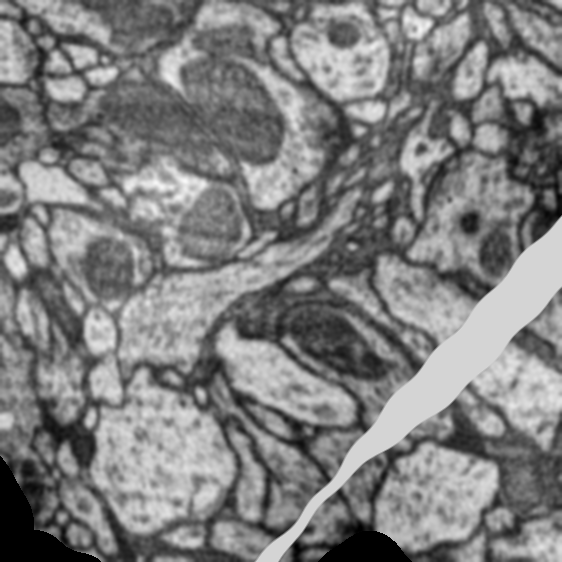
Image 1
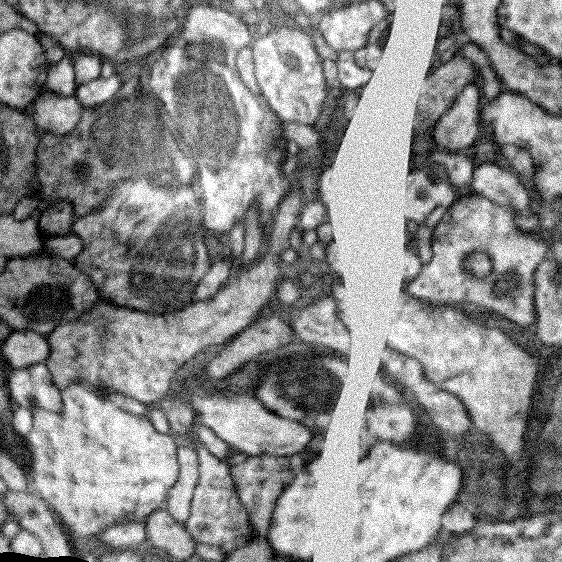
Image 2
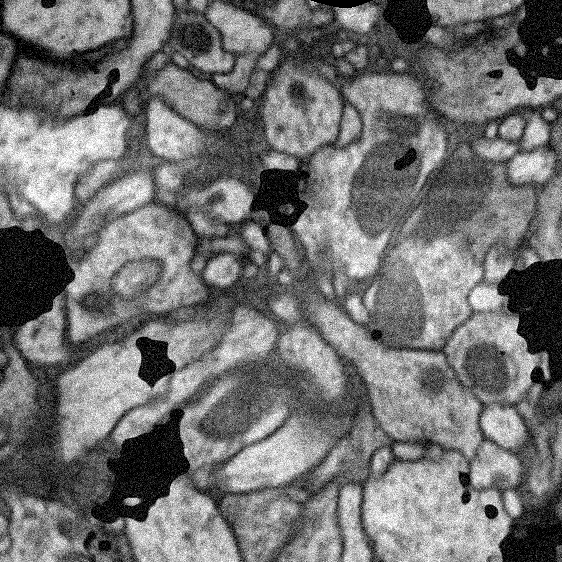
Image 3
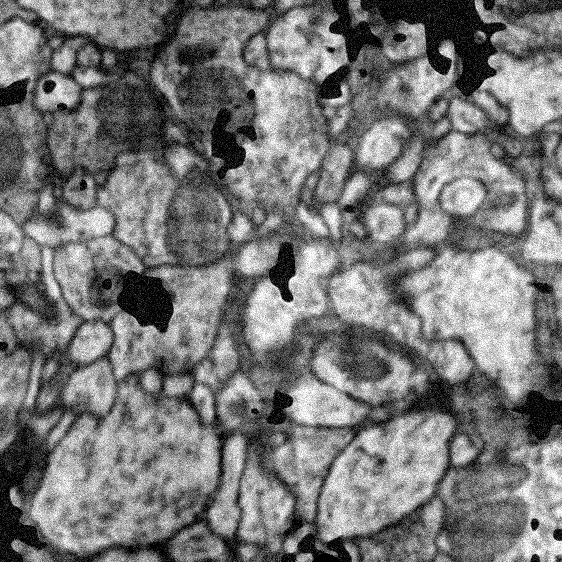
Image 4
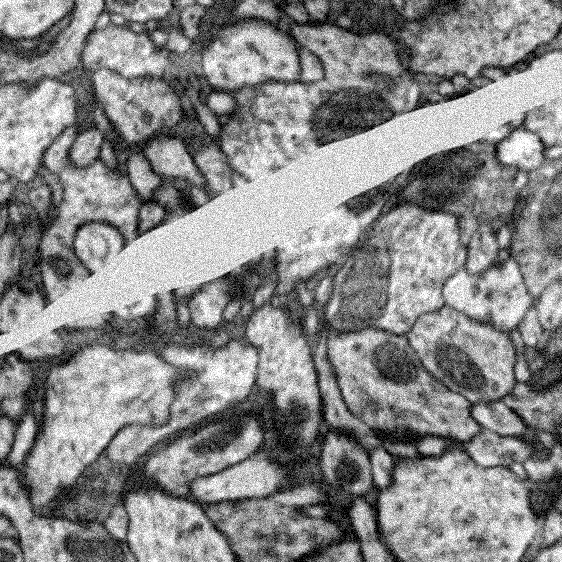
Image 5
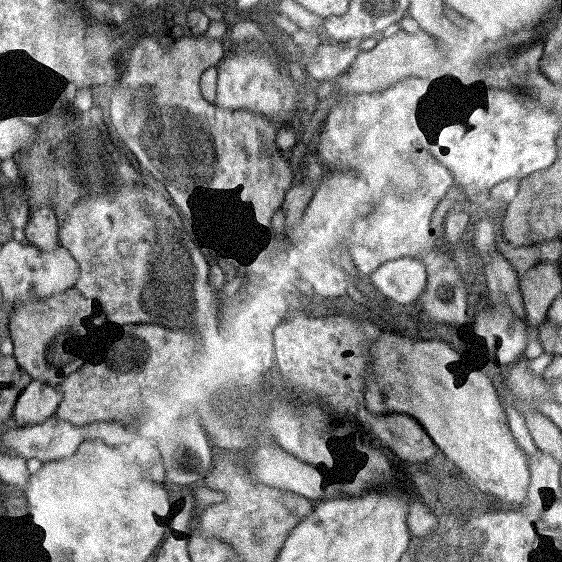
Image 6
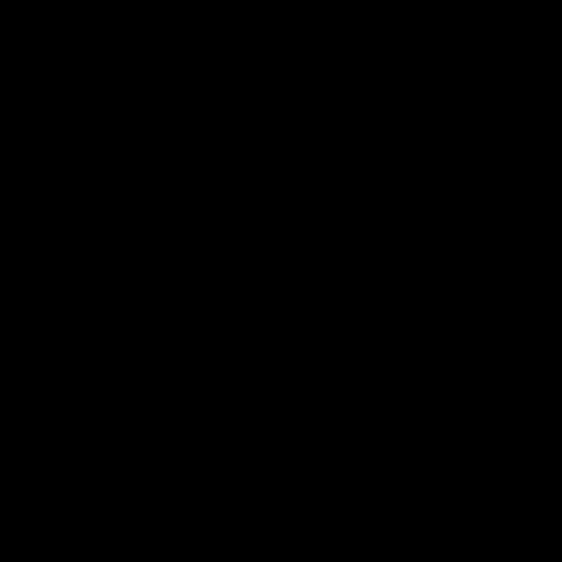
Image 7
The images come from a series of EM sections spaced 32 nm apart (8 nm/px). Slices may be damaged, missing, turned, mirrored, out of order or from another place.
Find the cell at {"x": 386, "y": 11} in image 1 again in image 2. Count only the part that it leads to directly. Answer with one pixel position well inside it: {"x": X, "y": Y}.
{"x": 323, "y": 50}

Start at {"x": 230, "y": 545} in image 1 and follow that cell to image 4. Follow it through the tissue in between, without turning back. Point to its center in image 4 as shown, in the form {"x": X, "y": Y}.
{"x": 190, "y": 546}

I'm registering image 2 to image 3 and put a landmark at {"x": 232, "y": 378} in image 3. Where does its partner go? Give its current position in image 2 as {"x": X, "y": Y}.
{"x": 333, "y": 363}

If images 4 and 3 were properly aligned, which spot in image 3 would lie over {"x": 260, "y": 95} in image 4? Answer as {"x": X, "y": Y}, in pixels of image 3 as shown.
{"x": 347, "y": 173}

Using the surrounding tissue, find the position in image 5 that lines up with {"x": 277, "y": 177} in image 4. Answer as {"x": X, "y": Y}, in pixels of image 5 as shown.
{"x": 303, "y": 241}

